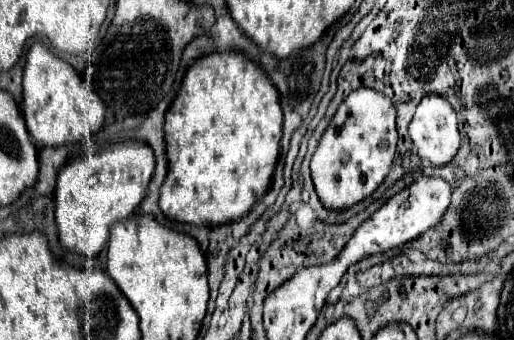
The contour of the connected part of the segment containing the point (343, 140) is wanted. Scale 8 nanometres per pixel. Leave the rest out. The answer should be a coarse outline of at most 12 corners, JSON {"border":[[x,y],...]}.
{"border":[[353,90],[311,160],[327,210],[371,196],[397,148],[393,102]]}

